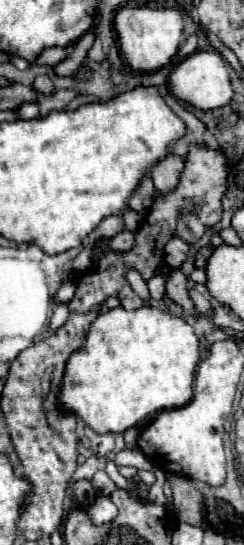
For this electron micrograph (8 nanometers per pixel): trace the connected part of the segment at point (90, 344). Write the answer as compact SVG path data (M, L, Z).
M123 306L119 308L113 308L113 310L107 310L105 314L99 314L93 322L91 322L91 328L87 332L87 340L85 340L85 346L83 346L83 352L73 352L71 358L67 360L67 366L65 366L65 376L63 376L63 388L59 392L59 408L63 412L71 412L75 416L79 416L89 428L93 428L93 432L97 434L109 434L109 432L125 432L129 428L133 428L137 422L145 420L147 416L155 416L155 412L161 412L161 410L167 410L167 408L179 408L179 406L185 406L191 396L193 396L193 378L195 378L195 366L199 362L199 356L201 356L201 350L199 350L199 338L197 334L193 332L193 328L181 318L181 316L171 316L171 314L165 314L157 308L151 308L151 306L143 306L141 310L125 310Z

